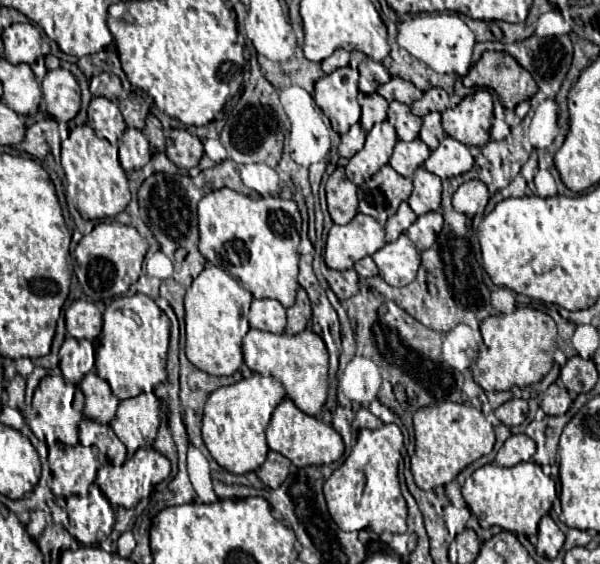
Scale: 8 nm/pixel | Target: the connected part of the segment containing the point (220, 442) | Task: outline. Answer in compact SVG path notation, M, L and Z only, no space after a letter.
M253 374L231 386L223 386L209 394L203 410L203 442L221 468L231 474L247 474L257 470L267 458L269 446L266 428L275 406L285 398L283 384L273 376Z

